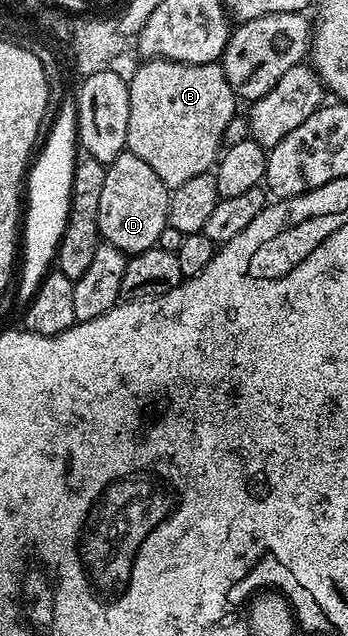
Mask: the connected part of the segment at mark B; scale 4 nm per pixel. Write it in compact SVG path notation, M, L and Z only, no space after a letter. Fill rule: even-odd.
M152 58L143 61L132 74L128 78L130 95L126 150L140 156L140 160L144 160L144 164L148 164L148 168L152 168L152 172L156 172L156 176L160 176L160 180L164 180L164 184L171 188L192 180L192 176L211 173L224 146L224 130L236 114L236 95L221 65L218 62L184 64L167 58Z

